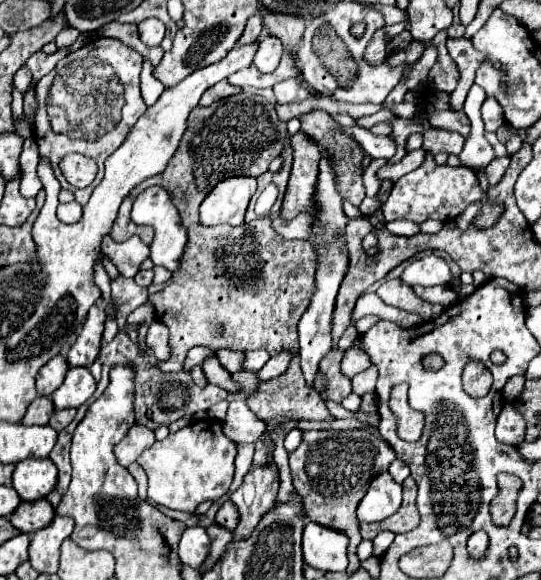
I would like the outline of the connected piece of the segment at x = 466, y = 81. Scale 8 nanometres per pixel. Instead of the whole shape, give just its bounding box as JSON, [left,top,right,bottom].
[447,38,483,110]

